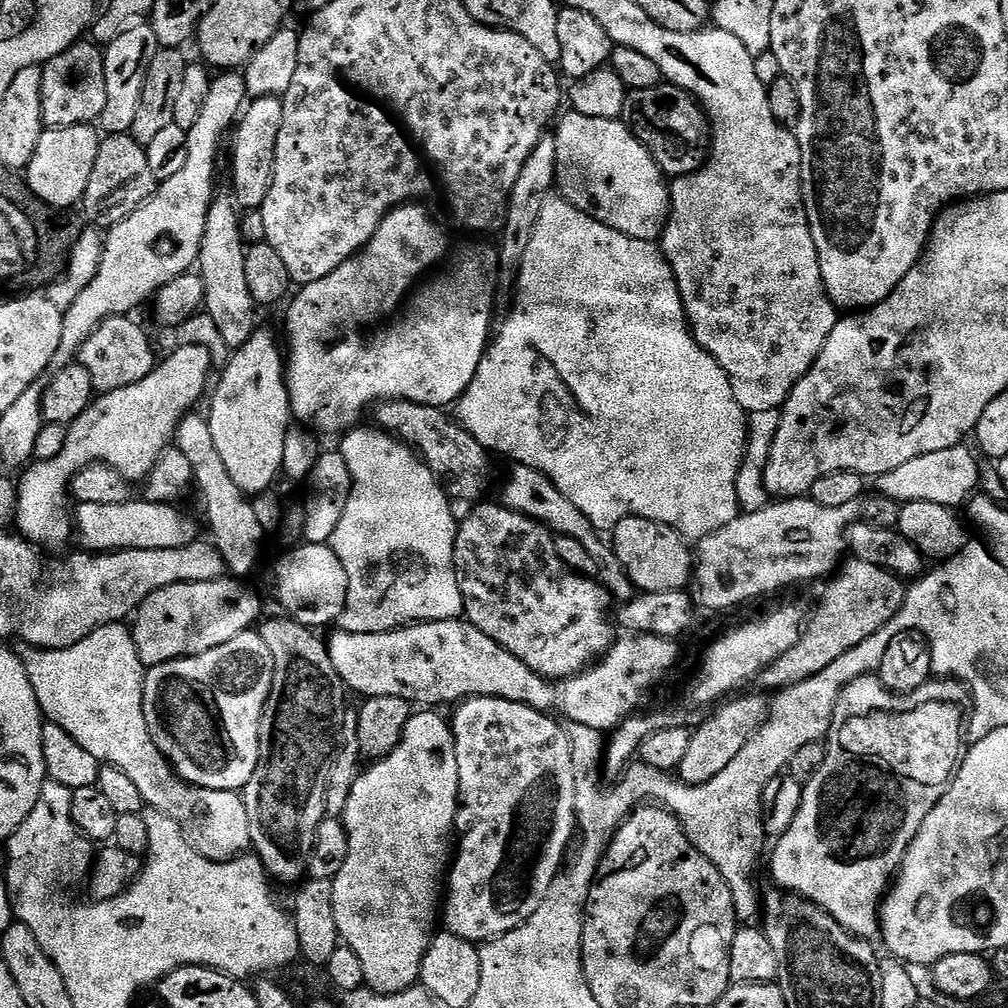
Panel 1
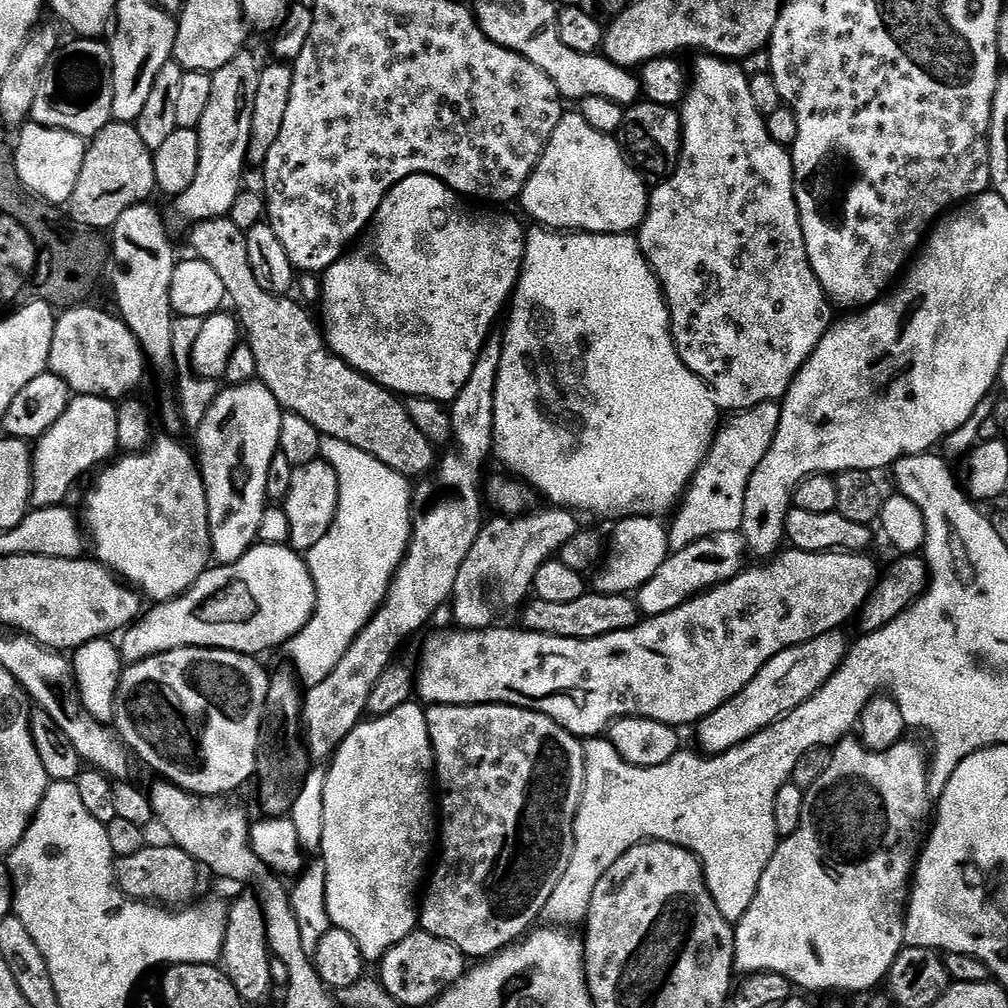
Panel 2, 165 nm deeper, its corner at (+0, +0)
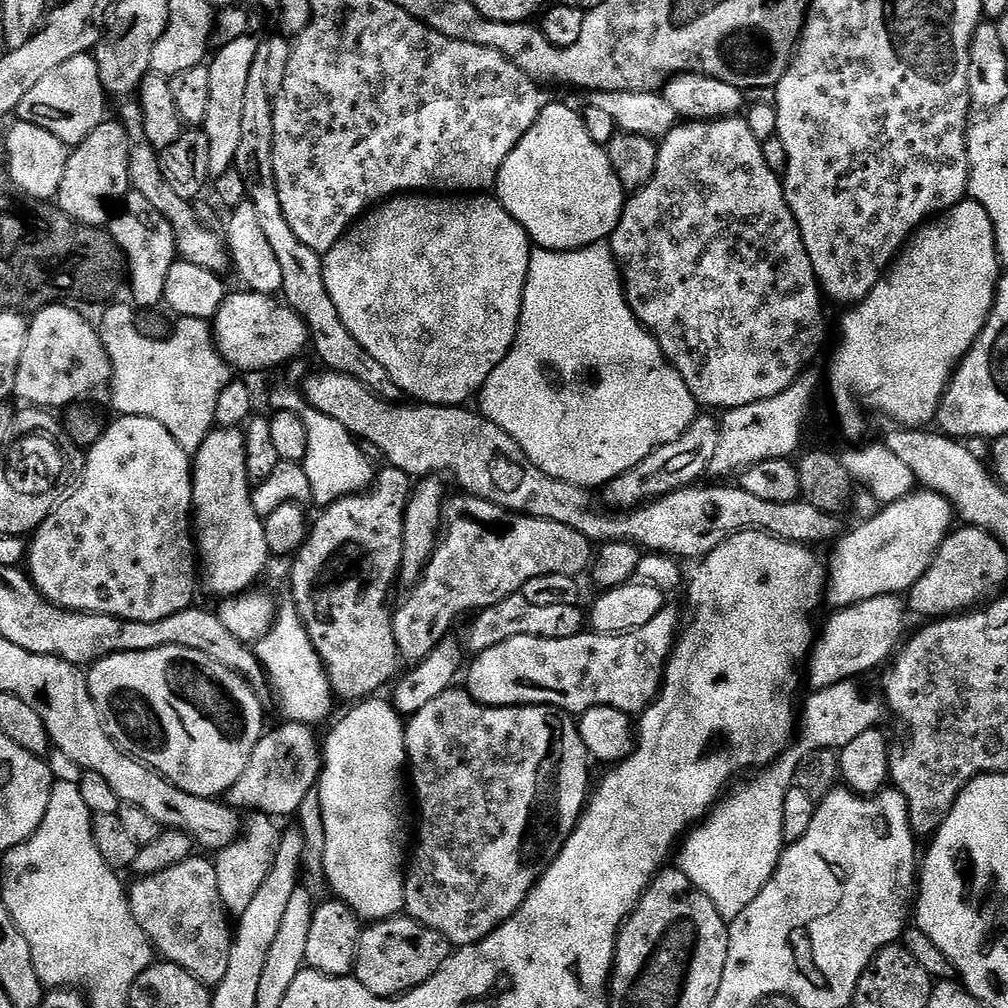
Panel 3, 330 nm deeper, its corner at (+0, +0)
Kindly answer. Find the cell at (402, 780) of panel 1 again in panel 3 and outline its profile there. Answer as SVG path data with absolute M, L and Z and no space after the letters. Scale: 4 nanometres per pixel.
M368 698L363 702L357 703L340 721L336 724L336 729L328 736L328 741L322 744L322 771L320 773L320 782L318 791L320 794L320 805L322 806L322 822L326 830L326 850L322 867L324 874L328 878L328 884L332 887L331 895L335 899L341 900L354 914L359 916L361 921L375 922L377 920L390 920L404 912L404 877L406 875L406 848L404 852L404 843L408 840L408 832L404 829L404 796L400 791L406 788L406 765L408 763L408 751L406 750L406 738L404 730L405 721L399 712L387 699Z

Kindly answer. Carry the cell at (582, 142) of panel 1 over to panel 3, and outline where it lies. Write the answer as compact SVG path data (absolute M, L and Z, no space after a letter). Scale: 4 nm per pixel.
M552 102L545 103L538 114L538 122L526 130L522 142L510 150L510 158L502 162L494 195L502 207L523 226L529 241L536 248L549 248L551 252L573 252L607 241L622 218L626 203L624 187L610 162L607 147L590 138L579 111L575 112L568 104Z

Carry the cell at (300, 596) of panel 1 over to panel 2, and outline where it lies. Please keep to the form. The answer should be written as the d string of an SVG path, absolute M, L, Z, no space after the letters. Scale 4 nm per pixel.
M259 542L252 545L246 554L242 554L242 558L238 558L238 562L233 564L221 564L219 566L209 567L207 572L204 572L198 578L198 582L194 582L194 586L190 586L190 590L186 590L180 596L176 596L172 600L161 600L151 605L152 609L145 611L143 615L137 619L136 623L129 624L126 631L123 633L122 639L119 641L120 659L125 665L137 664L151 656L157 656L163 652L170 650L178 650L179 648L221 648L222 650L230 650L231 652L241 652L247 656L259 657L260 652L268 652L271 648L287 645L288 641L292 640L301 630L308 625L310 618L316 609L316 587L314 586L314 578L308 569L308 561L301 553L288 544L282 546L270 546L269 544L261 544Z

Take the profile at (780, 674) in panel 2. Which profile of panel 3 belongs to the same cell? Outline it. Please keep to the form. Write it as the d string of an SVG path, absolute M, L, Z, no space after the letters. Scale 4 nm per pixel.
M879 596L833 611L831 615L824 624L824 633L815 637L806 660L808 680L816 690L851 681L856 678L852 676L860 676L878 667L884 659L887 661L893 655L904 628L906 604L900 596Z

